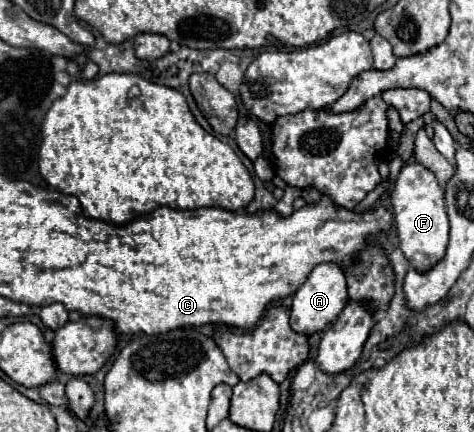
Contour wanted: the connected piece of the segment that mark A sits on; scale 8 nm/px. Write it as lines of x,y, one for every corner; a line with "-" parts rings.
334,262
318,264
310,272
310,276
306,278
306,282
294,294
290,324
292,324
292,328
296,332
302,332
302,334
322,332
324,328
328,328
338,318
338,314
348,304
348,300
350,298
348,298
348,288
346,288
346,274
344,274
342,266
338,266

